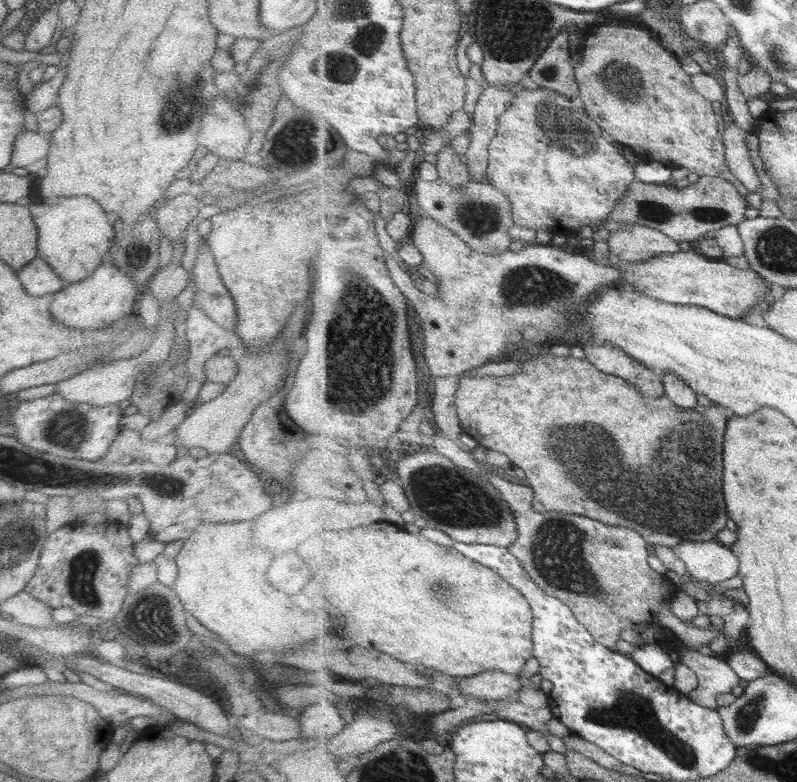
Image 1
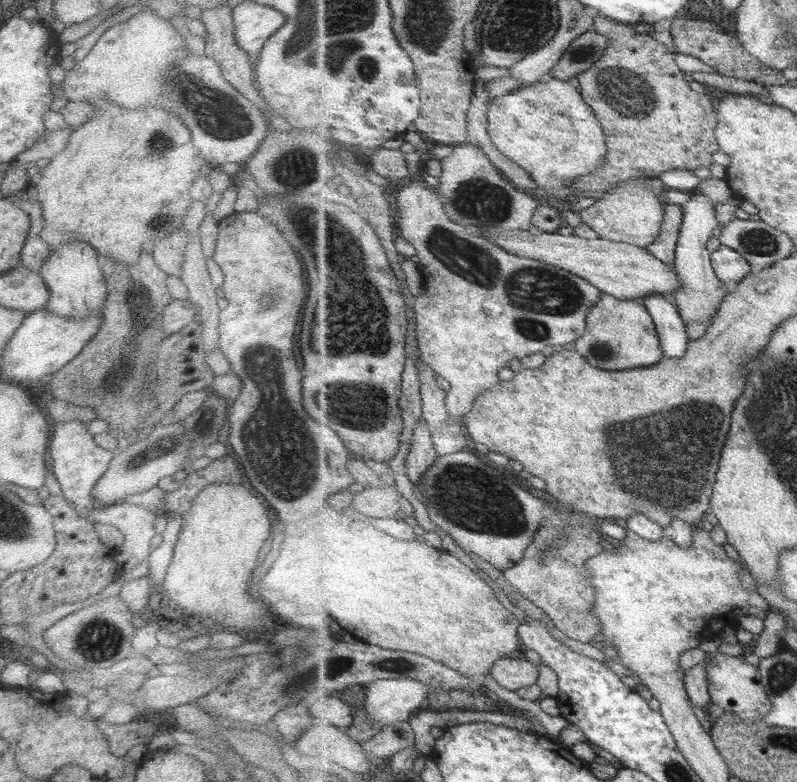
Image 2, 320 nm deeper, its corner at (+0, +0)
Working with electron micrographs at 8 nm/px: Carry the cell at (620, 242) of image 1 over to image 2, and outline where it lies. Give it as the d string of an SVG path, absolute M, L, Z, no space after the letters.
M625 181L612 192L604 194L587 209L577 212L582 223L589 226L599 237L646 248L660 235L665 221L665 206L656 192L641 181Z

